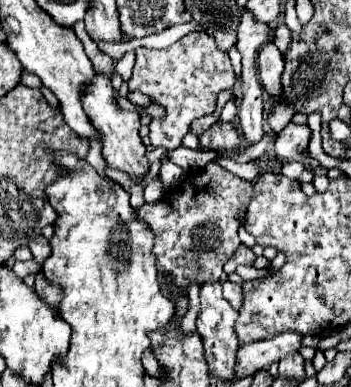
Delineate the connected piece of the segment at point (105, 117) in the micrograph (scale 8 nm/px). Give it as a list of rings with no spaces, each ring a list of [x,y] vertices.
[[[98,74],[98,82],[86,90],[86,98],[82,98],[82,106],[86,106],[86,114],[90,114],[90,122],[102,130],[102,136],[106,136],[106,142],[102,142],[102,154],[108,166],[118,168],[122,172],[128,172],[132,178],[140,178],[148,172],[150,162],[144,158],[146,146],[142,144],[138,130],[140,130],[140,116],[136,112],[128,112],[118,106],[112,98],[112,86],[110,80]]]

